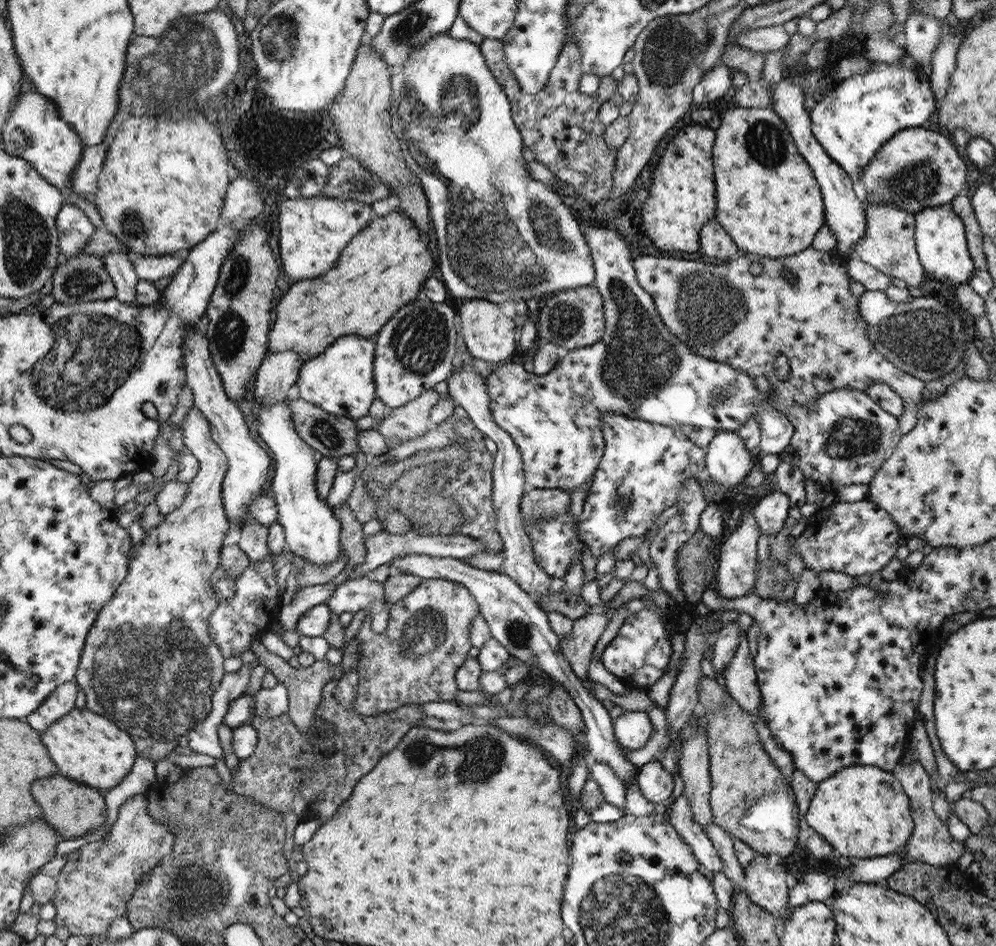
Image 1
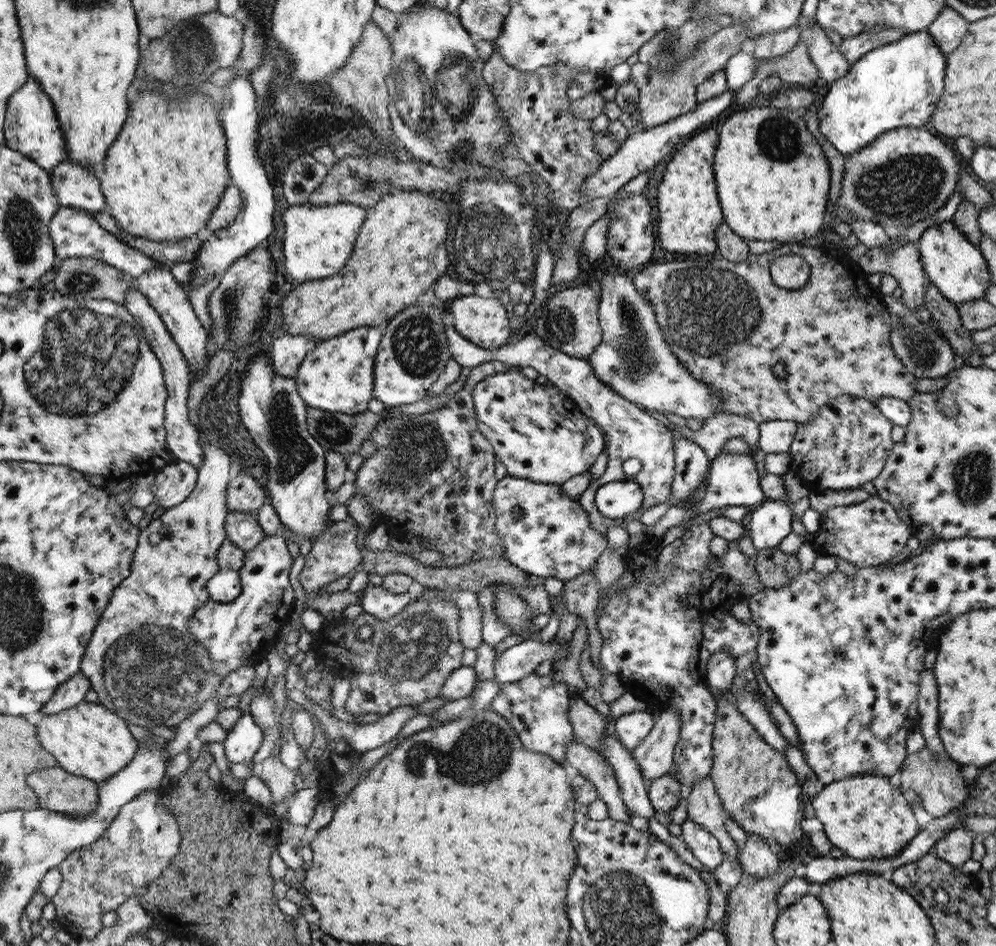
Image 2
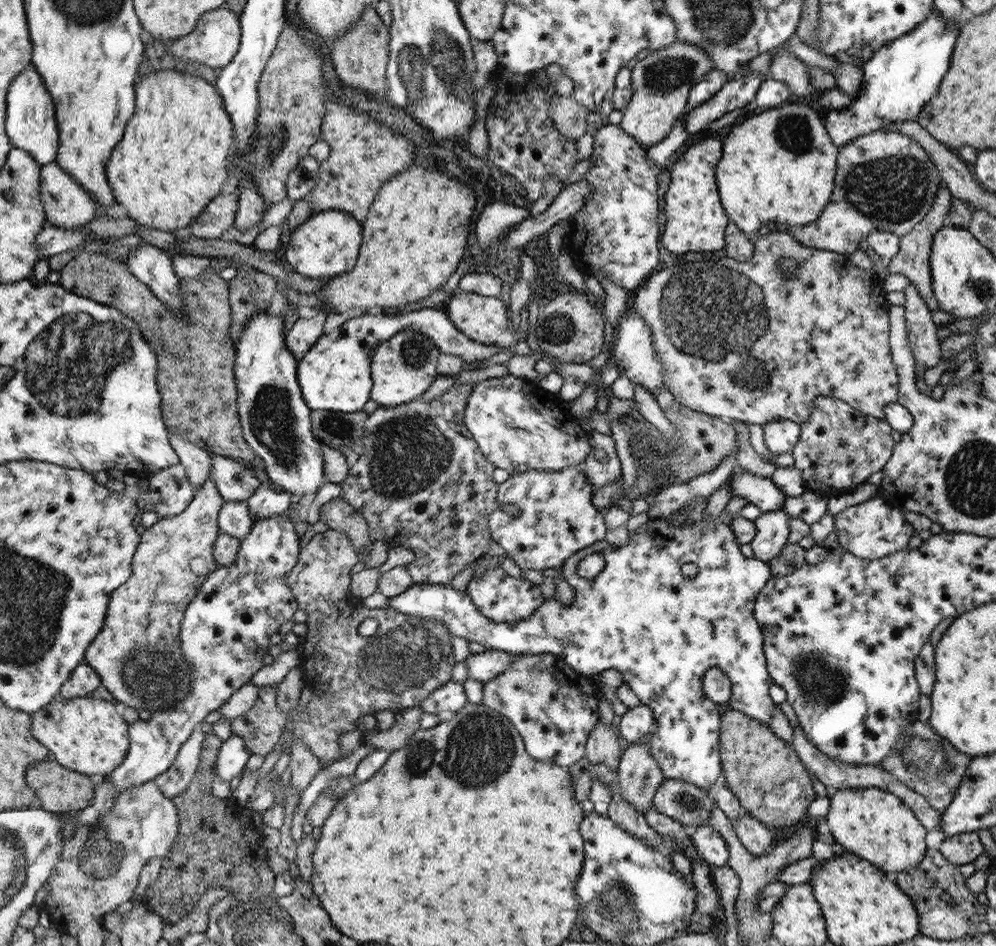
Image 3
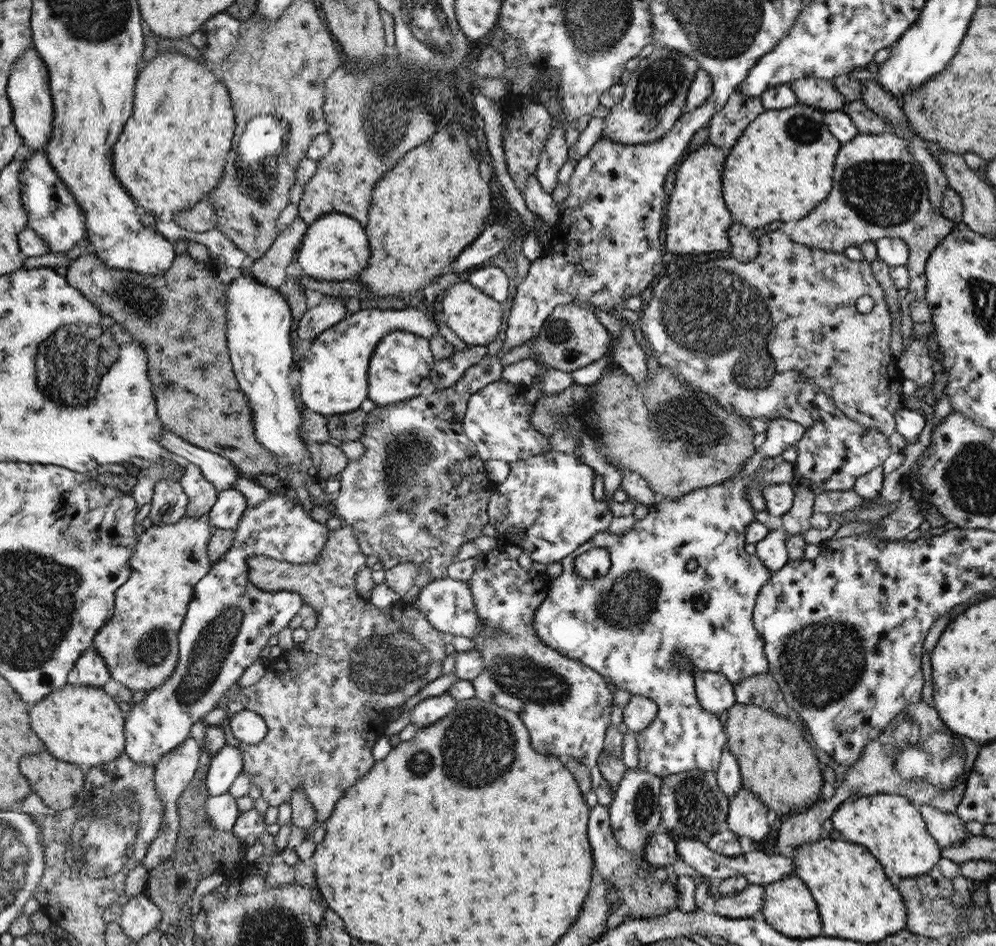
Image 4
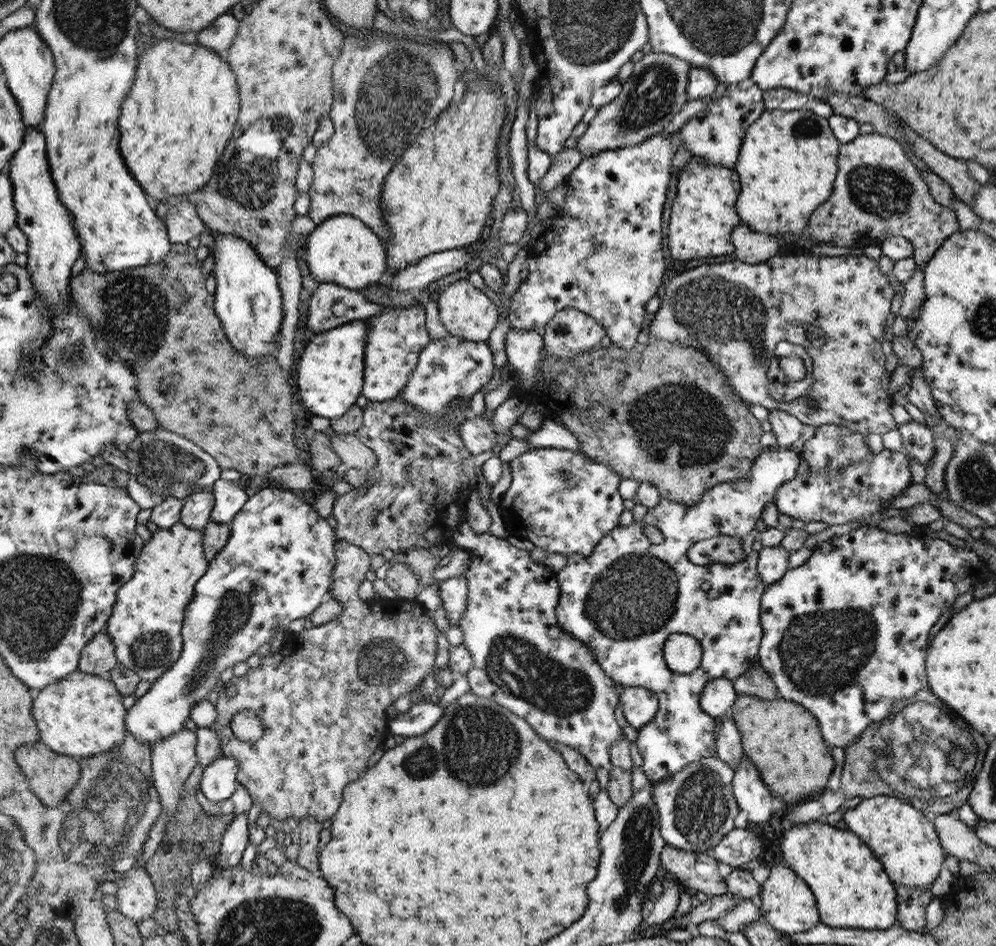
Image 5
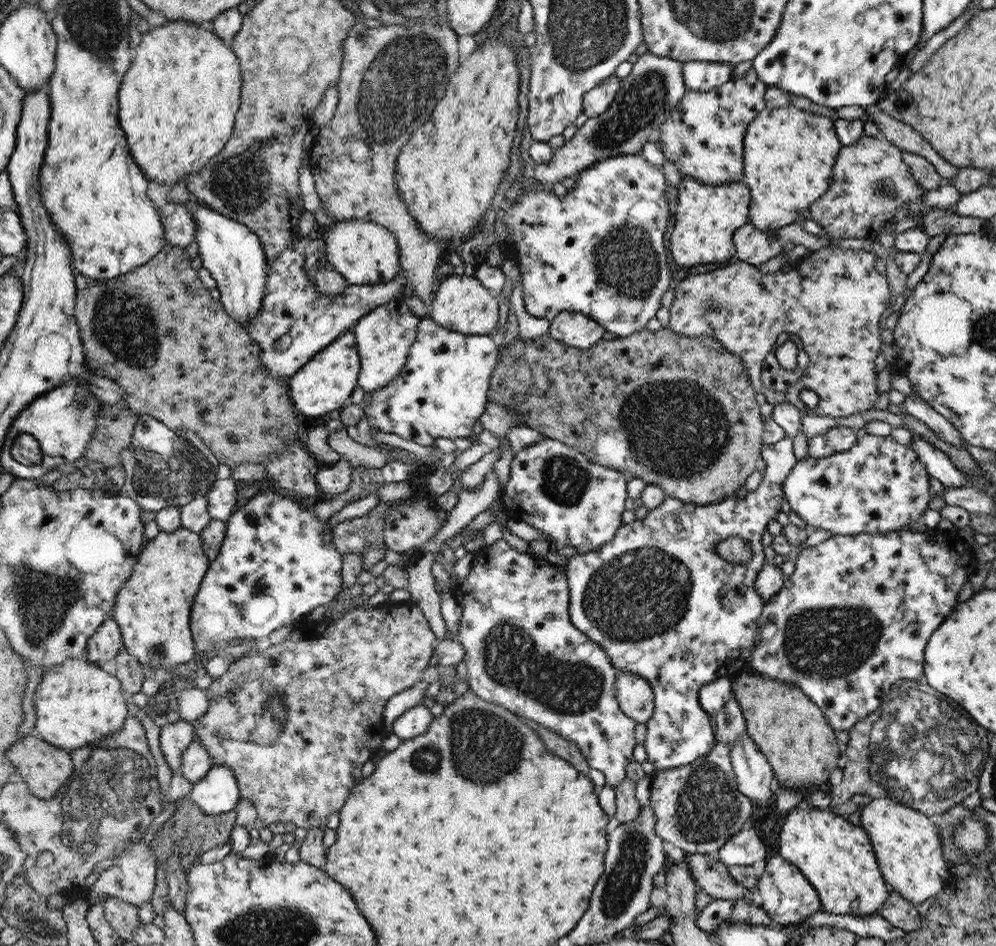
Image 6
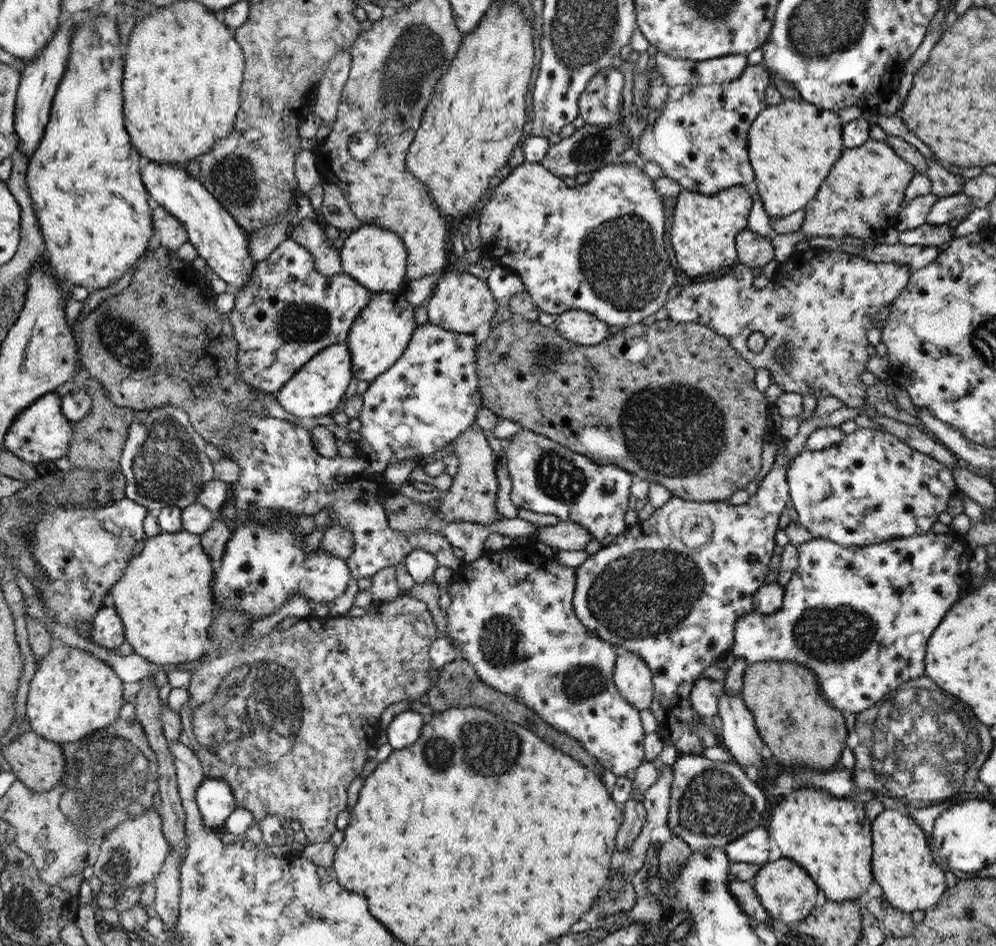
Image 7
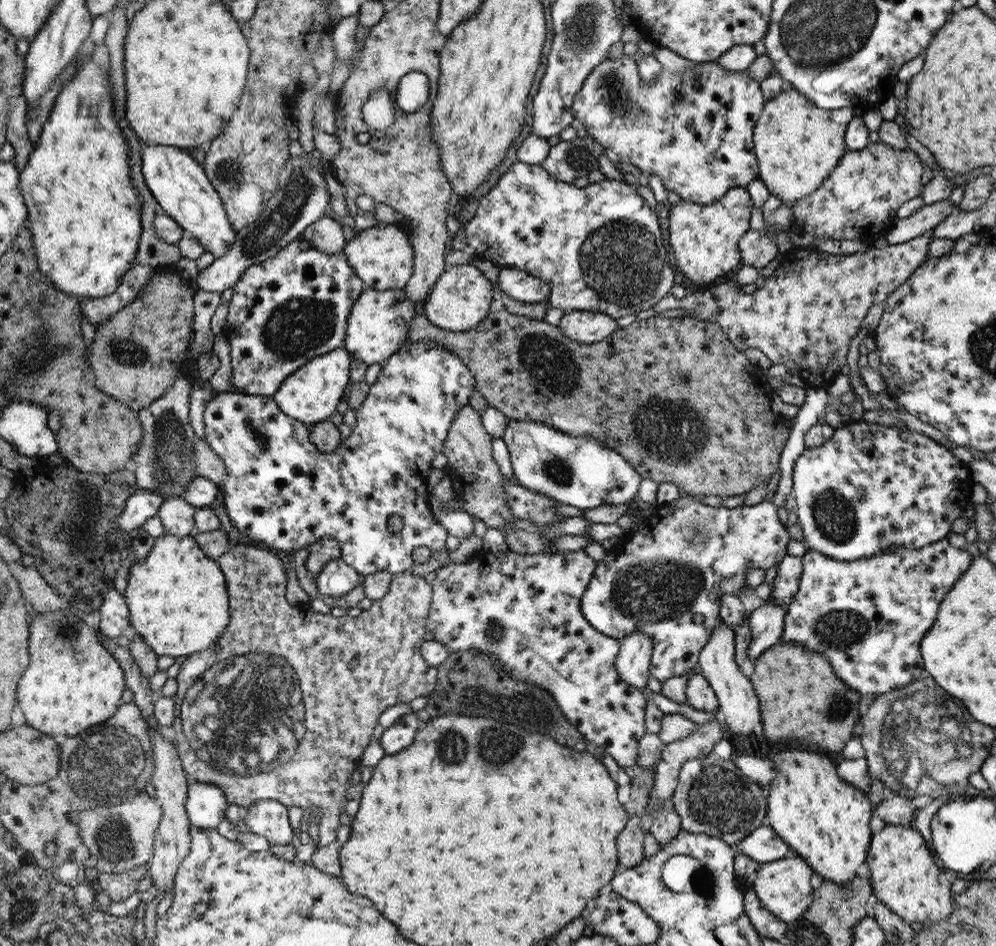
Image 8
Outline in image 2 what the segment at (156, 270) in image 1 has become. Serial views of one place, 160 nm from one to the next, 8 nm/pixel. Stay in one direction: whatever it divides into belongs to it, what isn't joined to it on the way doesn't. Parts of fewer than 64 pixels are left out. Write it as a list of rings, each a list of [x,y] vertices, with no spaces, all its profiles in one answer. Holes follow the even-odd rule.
[[[64,206],[61,210],[58,210],[57,217],[54,217],[50,222],[49,232],[52,236],[53,246],[57,247],[57,255],[60,261],[73,257],[101,259],[118,268],[118,270],[134,276],[135,279],[148,273],[158,264],[143,252],[120,241],[116,234],[111,234],[101,228],[92,214],[78,208]]]

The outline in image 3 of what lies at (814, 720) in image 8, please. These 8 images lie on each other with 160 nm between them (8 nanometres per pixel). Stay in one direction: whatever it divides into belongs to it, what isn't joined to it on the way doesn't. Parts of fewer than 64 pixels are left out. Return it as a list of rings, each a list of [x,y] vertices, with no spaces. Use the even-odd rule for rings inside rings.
[[[729,707],[722,714],[721,742],[723,775],[743,810],[770,830],[780,827],[780,818],[782,826],[800,824],[814,801],[815,790],[802,766],[804,761],[798,760],[801,756],[796,756],[791,744],[779,738],[770,726]]]

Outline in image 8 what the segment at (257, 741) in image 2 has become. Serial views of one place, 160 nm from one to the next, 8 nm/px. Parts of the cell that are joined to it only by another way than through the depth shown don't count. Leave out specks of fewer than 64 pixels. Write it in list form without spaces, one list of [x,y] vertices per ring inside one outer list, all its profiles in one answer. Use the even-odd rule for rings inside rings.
[[[189,782],[185,809],[190,826],[216,831],[229,805],[224,791],[216,785]]]

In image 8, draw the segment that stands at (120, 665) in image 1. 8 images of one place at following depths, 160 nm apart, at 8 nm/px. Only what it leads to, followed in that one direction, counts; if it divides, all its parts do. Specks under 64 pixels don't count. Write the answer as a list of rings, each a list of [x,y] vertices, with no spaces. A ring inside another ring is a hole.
[[[160,534],[155,535],[154,544],[148,556],[138,561],[128,570],[128,585],[123,593],[129,608],[131,630],[158,656],[187,656],[205,651],[212,642],[225,632],[231,621],[229,591],[225,573],[214,560],[198,546],[195,534],[185,537]]]

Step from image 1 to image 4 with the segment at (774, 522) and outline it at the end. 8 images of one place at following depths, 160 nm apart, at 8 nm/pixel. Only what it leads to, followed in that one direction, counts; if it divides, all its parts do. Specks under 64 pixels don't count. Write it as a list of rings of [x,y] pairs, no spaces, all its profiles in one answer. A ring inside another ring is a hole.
[[[782,528],[769,529],[769,533],[755,544],[756,553],[762,564],[771,572],[778,572],[785,564],[789,563],[786,541]]]

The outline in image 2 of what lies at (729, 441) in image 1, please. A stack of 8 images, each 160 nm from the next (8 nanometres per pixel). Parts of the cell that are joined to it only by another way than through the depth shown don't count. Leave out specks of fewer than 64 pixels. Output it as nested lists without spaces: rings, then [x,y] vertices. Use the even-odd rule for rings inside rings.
[[[720,451],[709,465],[706,483],[703,490],[695,502],[689,506],[689,511],[694,514],[702,514],[712,510],[712,508],[722,508],[723,506],[746,506],[753,504],[761,505],[765,493],[761,486],[762,469],[760,467],[759,457],[754,452],[738,455]]]

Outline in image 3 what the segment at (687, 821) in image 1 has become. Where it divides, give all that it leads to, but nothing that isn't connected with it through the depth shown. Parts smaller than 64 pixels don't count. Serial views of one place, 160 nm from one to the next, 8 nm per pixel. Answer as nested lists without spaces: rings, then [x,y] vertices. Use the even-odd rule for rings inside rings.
[[[709,826],[691,829],[691,841],[697,853],[714,867],[728,864],[729,847],[720,831]]]

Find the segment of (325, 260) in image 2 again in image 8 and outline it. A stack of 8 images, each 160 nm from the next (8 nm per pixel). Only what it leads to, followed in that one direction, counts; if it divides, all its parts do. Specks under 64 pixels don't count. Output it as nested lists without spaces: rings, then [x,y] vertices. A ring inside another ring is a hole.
[[[402,225],[379,226],[351,233],[343,250],[348,255],[351,267],[368,289],[403,289],[413,277],[416,258],[413,244],[410,238],[406,238]]]

